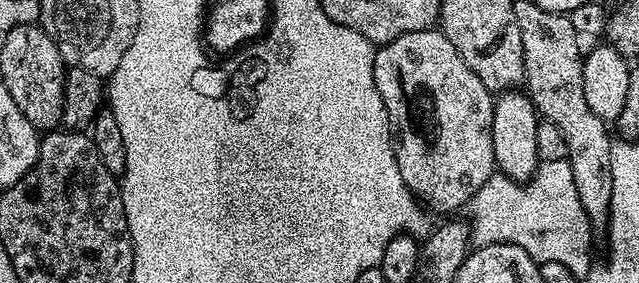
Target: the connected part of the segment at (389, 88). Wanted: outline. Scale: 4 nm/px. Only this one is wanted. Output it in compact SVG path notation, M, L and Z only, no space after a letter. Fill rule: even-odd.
M433 27L400 34L389 44L381 45L374 54L374 81L396 133L400 174L411 192L423 205L435 204L442 212L450 212L462 203L463 207L496 172L492 146L495 97L491 89L480 82L460 50Z

